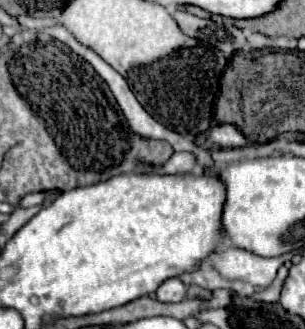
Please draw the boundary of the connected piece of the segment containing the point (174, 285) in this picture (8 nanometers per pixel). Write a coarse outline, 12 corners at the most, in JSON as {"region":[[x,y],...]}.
{"region":[[167,278],[157,288],[159,302],[185,300],[179,278]]}

